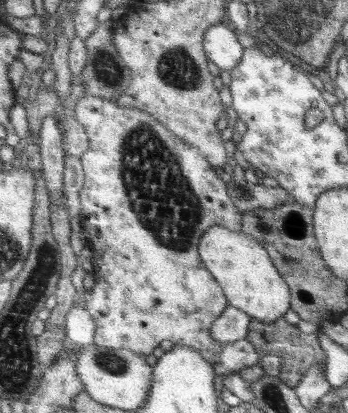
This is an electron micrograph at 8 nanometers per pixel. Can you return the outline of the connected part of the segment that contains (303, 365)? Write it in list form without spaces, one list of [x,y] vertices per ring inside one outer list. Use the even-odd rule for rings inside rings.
[[[252,318],[249,326],[250,337],[248,340],[253,344],[259,357],[273,352],[282,357],[280,377],[285,386],[294,388],[297,386],[304,373],[311,367],[326,368],[326,353],[321,349],[318,334],[304,334],[297,325],[289,324],[285,319],[276,319],[273,323],[263,323]]]

